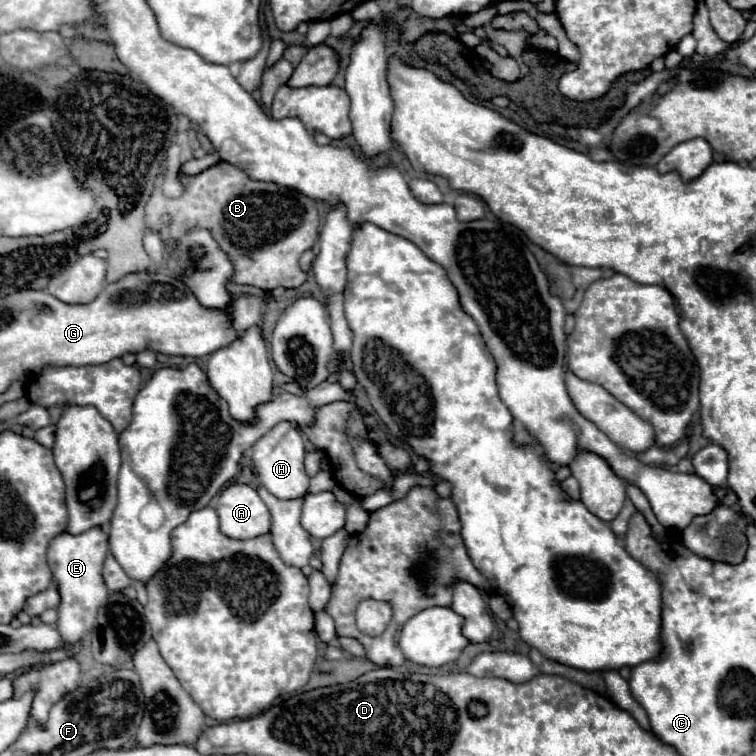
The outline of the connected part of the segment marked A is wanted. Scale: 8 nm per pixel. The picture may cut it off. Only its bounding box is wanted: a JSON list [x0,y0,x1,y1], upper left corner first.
[218,484,270,540]

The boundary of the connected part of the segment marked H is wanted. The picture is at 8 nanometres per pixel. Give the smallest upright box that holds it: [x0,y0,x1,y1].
[252,422,308,498]

